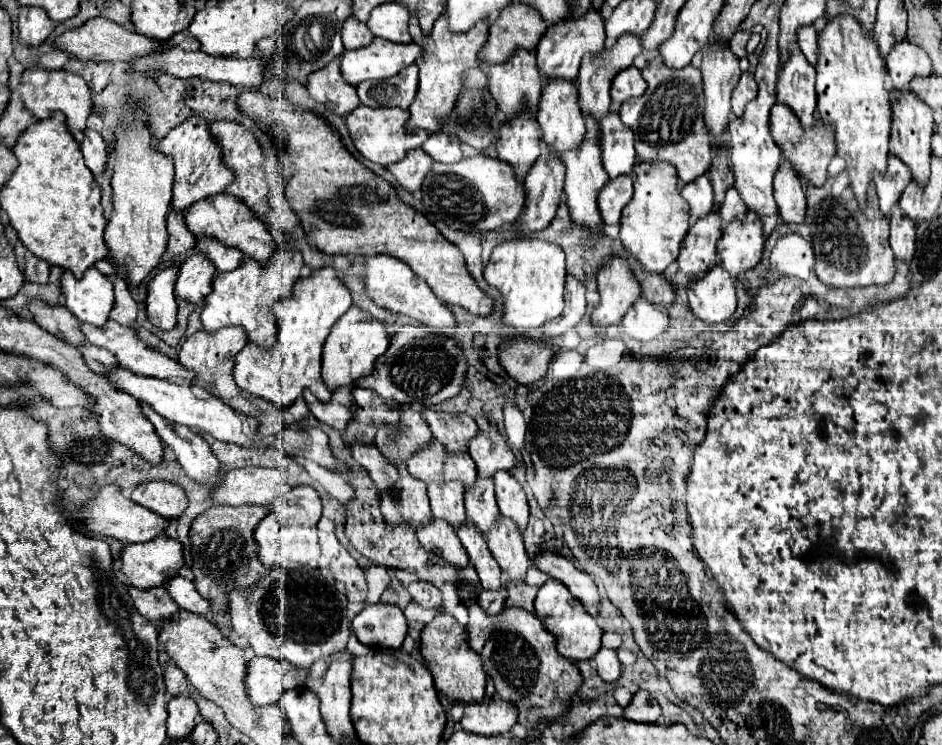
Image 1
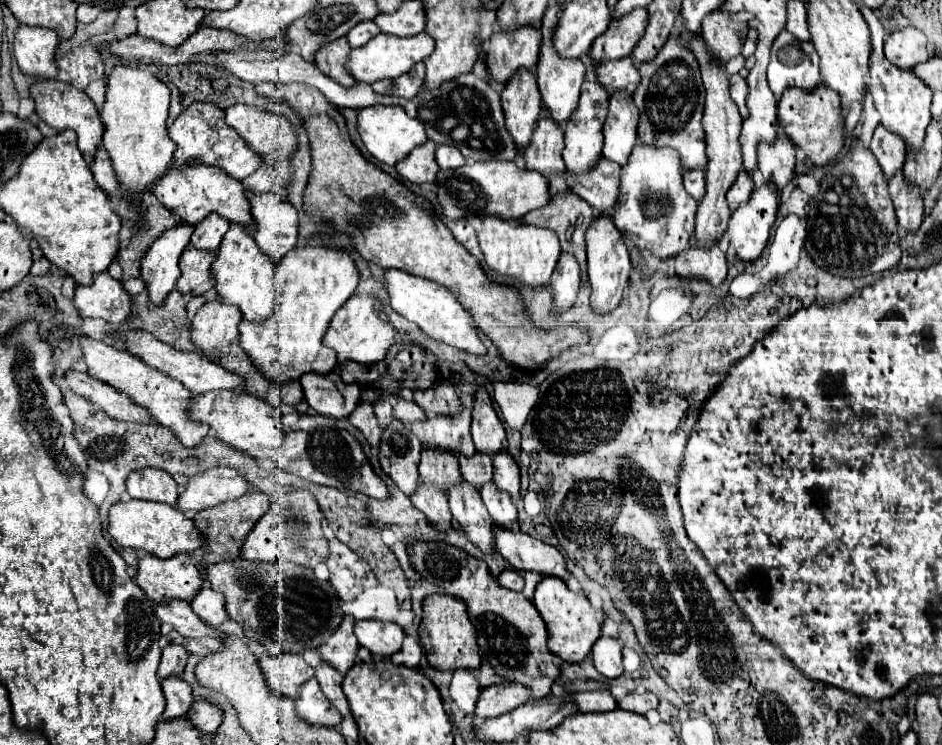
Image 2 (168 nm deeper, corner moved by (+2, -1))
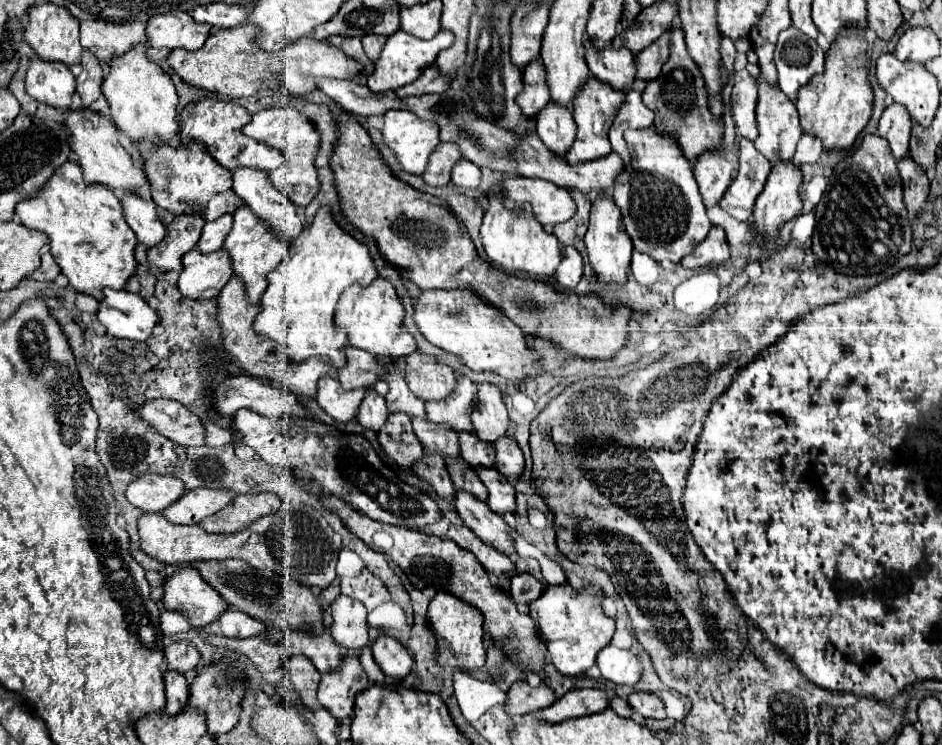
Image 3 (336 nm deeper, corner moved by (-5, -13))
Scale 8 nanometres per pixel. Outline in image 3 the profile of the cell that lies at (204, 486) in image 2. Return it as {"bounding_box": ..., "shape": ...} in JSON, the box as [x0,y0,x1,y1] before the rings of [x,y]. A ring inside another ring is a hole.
{"bounding_box":[162,489,234,525],"shape":[[[194,489],[186,491],[178,501],[168,505],[162,515],[178,525],[190,525],[190,521],[202,521],[234,499],[234,493],[226,489]]]}

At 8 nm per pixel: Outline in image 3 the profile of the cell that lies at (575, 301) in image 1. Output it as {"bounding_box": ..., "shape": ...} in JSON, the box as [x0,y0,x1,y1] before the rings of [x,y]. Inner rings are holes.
{"bounding_box":[554,247,582,289],"shape":[[[562,247],[562,261],[554,273],[564,289],[572,289],[582,279],[582,257],[574,247]]]}

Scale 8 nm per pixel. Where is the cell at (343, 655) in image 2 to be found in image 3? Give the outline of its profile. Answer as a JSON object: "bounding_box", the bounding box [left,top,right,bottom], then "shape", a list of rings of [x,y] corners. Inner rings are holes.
{"bounding_box":[332,595,368,651],"shape":[[[338,595],[332,603],[332,637],[338,645],[352,651],[362,649],[368,643],[368,625],[366,625],[366,607],[352,597]]]}

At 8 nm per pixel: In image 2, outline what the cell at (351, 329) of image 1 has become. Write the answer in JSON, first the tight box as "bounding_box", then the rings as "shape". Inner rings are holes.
{"bounding_box":[323,293,395,365],"shape":[[[355,293],[333,317],[329,329],[323,337],[323,345],[337,353],[337,363],[355,361],[361,365],[373,365],[385,357],[389,347],[395,343],[395,329],[389,325],[387,317],[381,313],[381,303],[373,297]]]}

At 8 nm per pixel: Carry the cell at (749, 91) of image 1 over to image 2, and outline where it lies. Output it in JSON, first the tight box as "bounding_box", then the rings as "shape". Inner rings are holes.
{"bounding_box":[729,73,749,117],"shape":[[[739,73],[737,75],[731,75],[729,79],[729,89],[731,89],[731,99],[737,103],[739,107],[739,113],[741,117],[747,117],[747,105],[745,105],[745,99],[749,95],[749,85],[745,81],[745,77],[741,77]]]}

